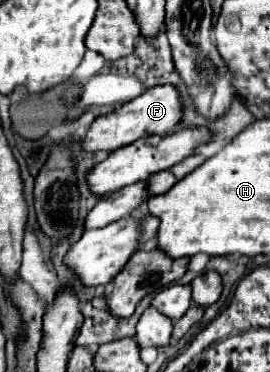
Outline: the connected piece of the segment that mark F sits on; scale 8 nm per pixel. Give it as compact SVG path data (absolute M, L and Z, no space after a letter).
M155 86L145 90L141 96L133 98L131 102L125 102L125 106L107 112L103 116L97 116L85 138L79 142L79 146L85 152L113 152L121 146L127 146L139 138L153 136L153 134L169 134L175 124L181 120L181 104L179 104L179 94L173 86Z

